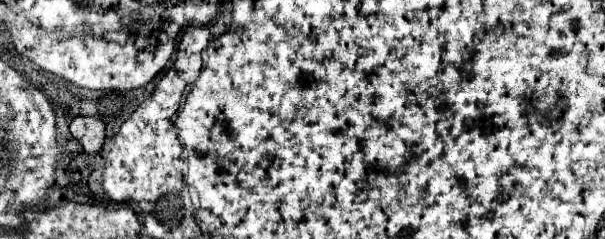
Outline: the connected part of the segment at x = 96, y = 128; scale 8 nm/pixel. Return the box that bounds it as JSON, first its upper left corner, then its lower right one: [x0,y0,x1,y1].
[70,116,104,154]

